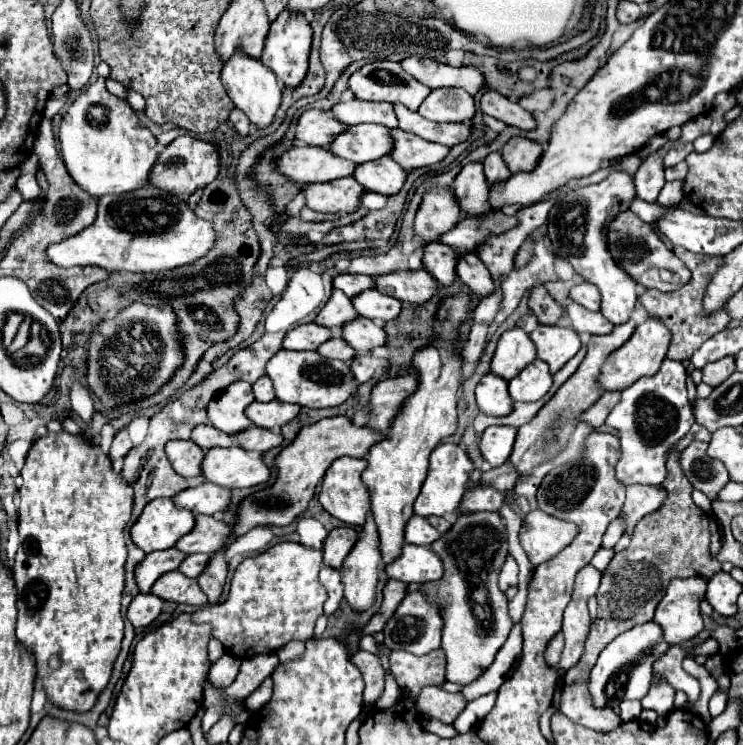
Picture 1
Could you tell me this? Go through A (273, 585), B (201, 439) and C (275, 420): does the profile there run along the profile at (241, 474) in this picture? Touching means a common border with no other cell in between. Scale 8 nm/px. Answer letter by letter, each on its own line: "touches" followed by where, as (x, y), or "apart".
A: apart
B: touches (219, 446)
C: apart

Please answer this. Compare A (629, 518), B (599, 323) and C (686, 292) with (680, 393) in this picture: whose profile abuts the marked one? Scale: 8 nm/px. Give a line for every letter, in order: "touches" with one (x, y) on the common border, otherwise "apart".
A: touches (643, 484)
B: apart
C: touches (673, 359)

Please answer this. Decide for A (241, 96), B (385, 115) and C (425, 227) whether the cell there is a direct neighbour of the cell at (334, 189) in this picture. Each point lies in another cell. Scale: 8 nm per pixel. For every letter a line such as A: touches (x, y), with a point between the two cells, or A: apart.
A: apart
B: apart
C: apart

